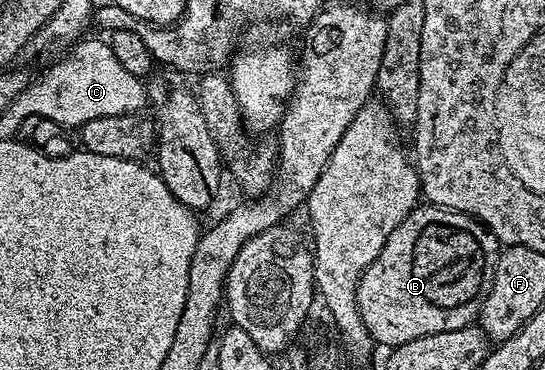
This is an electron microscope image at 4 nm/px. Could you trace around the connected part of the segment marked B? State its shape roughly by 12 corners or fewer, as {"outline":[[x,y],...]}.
{"outline":[[430,203],[357,287],[376,346],[468,328],[500,252]]}

